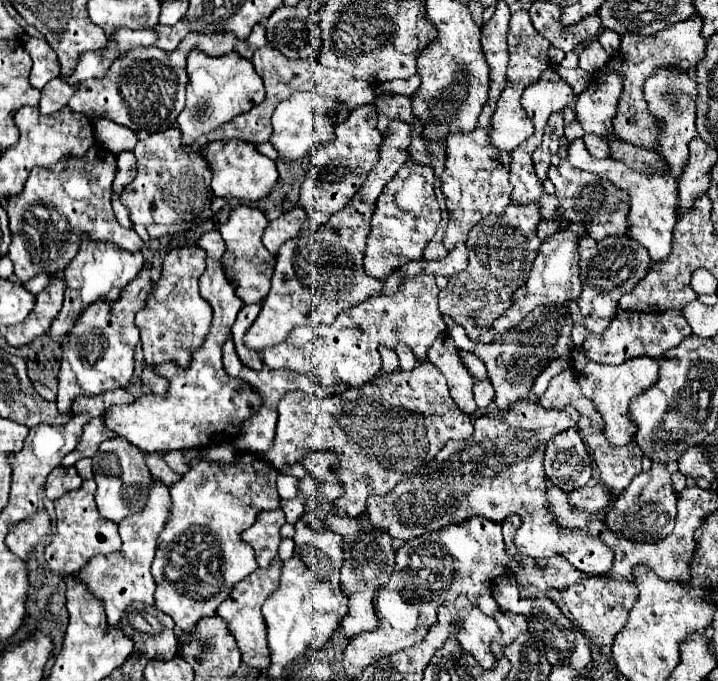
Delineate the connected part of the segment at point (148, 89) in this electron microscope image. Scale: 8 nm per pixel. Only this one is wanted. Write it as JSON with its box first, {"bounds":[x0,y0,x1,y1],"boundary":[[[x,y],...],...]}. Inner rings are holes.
{"bounds":[68,24,266,132],"boundary":[[[258,24],[250,32],[250,38],[234,38],[234,34],[186,34],[178,44],[178,50],[166,54],[158,48],[138,48],[116,58],[104,78],[82,82],[78,92],[70,98],[68,106],[74,112],[84,112],[88,118],[94,114],[106,114],[120,126],[134,132],[162,132],[176,124],[178,114],[184,108],[184,88],[186,88],[186,58],[192,48],[200,48],[206,54],[228,54],[238,50],[246,60],[252,58],[254,50],[266,44],[266,32]],[[140,76],[140,78],[138,78]]]}

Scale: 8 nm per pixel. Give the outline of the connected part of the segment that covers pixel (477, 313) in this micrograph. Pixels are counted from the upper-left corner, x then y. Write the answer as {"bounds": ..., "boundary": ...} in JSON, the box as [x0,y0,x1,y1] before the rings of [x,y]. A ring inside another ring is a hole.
{"bounds":[438,202,540,344],"boundary":[[[532,202],[532,206],[510,204],[500,216],[488,214],[486,218],[482,218],[482,222],[478,222],[478,226],[474,226],[474,230],[470,230],[470,236],[466,240],[466,246],[470,250],[470,266],[462,270],[462,274],[458,272],[450,276],[448,286],[438,294],[440,312],[452,316],[466,330],[466,336],[470,340],[482,344],[492,342],[490,326],[494,318],[502,316],[504,308],[510,308],[510,294],[514,294],[518,286],[524,286],[530,274],[530,266],[540,248],[540,240],[536,236],[538,224],[538,202]]]}

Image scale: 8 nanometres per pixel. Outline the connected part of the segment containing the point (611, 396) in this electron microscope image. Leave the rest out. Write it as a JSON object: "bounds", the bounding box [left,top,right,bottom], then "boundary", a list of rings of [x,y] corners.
{"bounds":[572,356,658,446],"boundary":[[[574,356],[572,368],[578,376],[578,382],[582,386],[582,394],[590,398],[596,408],[600,410],[604,422],[606,422],[606,438],[614,446],[624,446],[632,442],[634,438],[634,420],[630,418],[628,404],[634,396],[642,394],[646,388],[650,388],[658,380],[658,360],[652,358],[632,358],[630,362],[624,362],[620,366],[606,366],[598,362],[590,362],[584,356]]]}

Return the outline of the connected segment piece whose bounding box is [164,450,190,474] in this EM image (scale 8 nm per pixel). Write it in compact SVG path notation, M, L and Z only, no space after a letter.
M174 450L174 452L168 452L164 458L166 458L168 466L170 466L172 470L180 472L180 474L184 474L186 470L190 470L190 466L184 462L184 456L182 456L182 452L178 452L178 450Z

